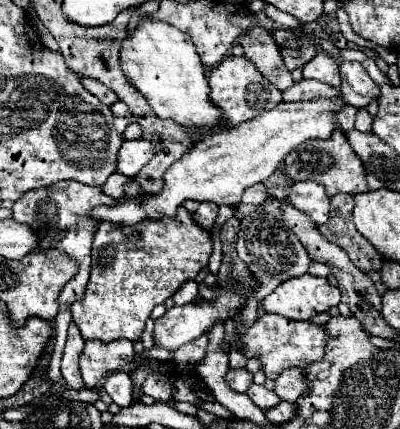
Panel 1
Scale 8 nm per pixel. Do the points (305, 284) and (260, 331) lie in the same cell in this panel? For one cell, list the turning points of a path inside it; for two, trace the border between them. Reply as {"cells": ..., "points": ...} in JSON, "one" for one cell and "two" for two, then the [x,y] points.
{"cells":"two","points":[[261,311],[276,315],[283,315],[284,317],[287,317],[288,319],[293,319],[294,321],[310,320]]}

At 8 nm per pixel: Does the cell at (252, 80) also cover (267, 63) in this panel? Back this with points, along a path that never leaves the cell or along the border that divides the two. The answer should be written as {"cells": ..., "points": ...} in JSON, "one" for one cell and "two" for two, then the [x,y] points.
{"cells":"two","points":[[244,56],[254,63],[258,71],[282,92]]}

